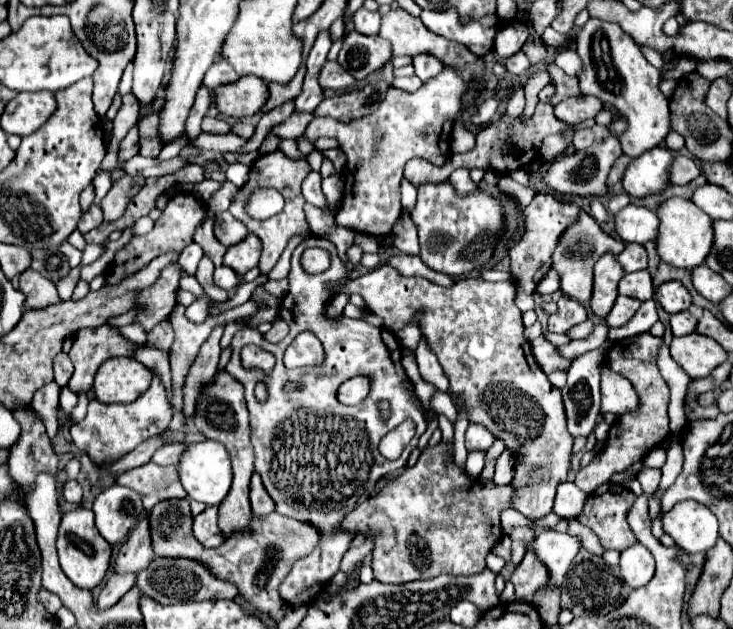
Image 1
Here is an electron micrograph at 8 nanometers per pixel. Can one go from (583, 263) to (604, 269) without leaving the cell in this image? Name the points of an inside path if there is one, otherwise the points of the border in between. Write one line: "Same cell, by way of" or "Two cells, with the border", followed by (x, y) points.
Two cells, with the border (587, 305), (593, 292), (595, 263), (605, 253), (614, 253), (616, 256)

